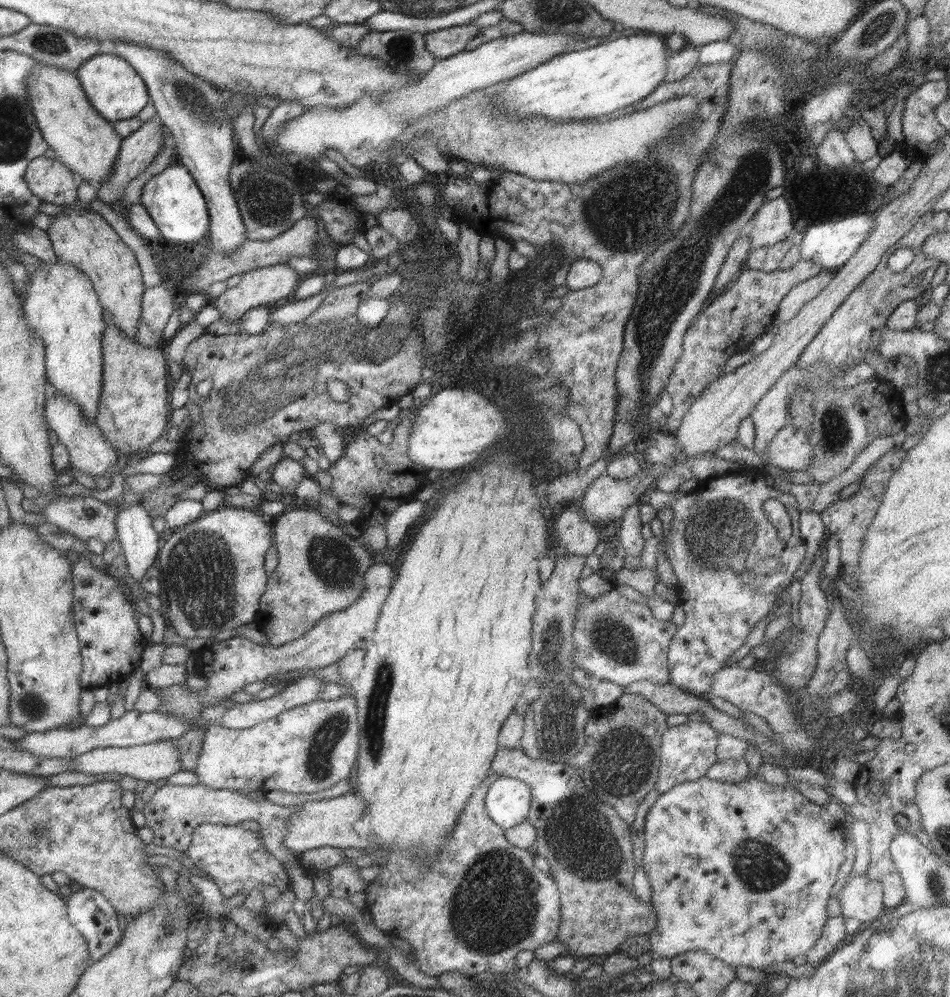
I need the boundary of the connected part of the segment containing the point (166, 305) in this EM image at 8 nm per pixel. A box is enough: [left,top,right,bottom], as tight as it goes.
[140,286,174,338]

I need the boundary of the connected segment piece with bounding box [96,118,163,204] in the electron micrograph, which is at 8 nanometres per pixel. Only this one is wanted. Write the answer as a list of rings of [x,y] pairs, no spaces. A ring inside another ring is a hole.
[[[150,119],[126,136],[119,144],[119,154],[113,161],[107,178],[96,185],[96,199],[103,204],[115,204],[122,198],[128,182],[133,180],[161,150],[163,126]]]

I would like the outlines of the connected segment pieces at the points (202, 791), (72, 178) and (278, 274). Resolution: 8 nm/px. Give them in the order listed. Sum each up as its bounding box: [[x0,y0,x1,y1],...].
[[142,785,314,901],[22,155,78,206],[210,263,303,323]]

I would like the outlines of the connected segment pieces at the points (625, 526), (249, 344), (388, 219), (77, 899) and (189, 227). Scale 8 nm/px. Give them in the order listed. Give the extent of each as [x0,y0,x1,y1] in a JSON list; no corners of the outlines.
[[617,501,644,556],[142,282,424,519],[374,206,417,242],[64,887,121,963],[139,160,208,248]]

